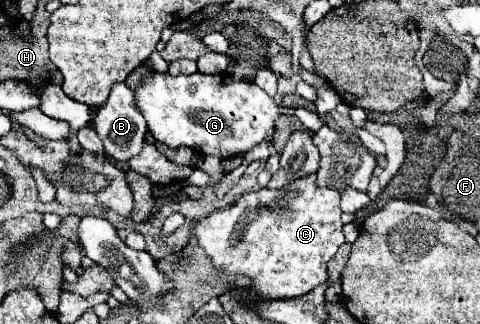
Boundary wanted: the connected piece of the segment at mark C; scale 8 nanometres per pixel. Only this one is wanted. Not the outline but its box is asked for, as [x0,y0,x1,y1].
[194,173,346,299]

